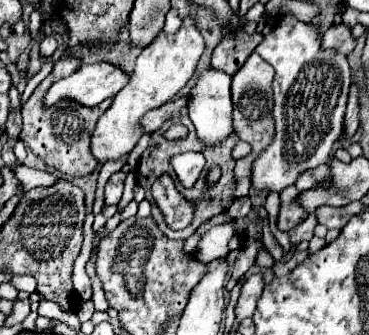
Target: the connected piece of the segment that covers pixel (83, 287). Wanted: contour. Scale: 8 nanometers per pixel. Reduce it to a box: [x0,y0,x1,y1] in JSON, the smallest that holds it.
[72,213,94,301]

